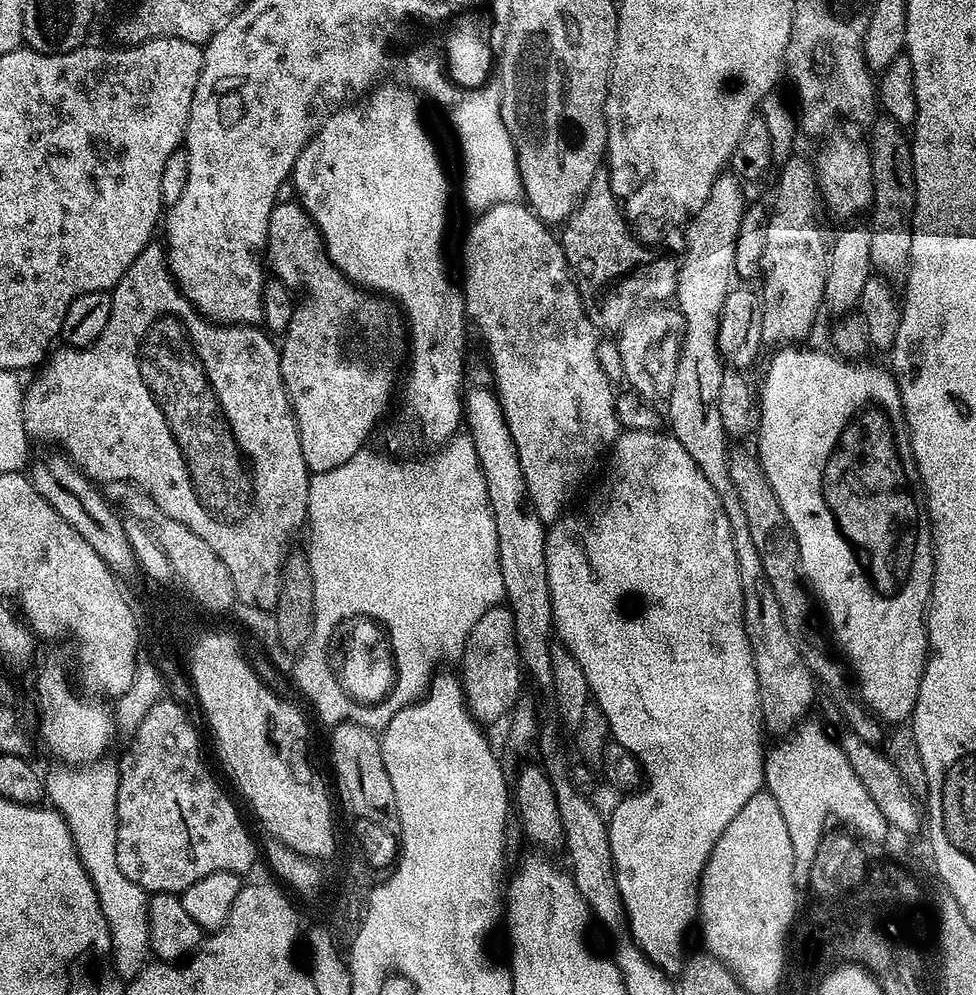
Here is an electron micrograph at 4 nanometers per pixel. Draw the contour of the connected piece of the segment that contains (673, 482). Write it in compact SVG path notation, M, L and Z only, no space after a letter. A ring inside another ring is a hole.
M621 431L617 436L615 444L610 449L610 457L612 461L608 464L608 473L604 476L604 481L600 484L600 489L592 496L592 501L588 504L588 509L585 512L572 512L561 515L560 519L551 521L550 527L547 529L548 537L546 538L546 578L550 582L550 598L552 599L552 626L558 640L561 640L563 647L569 654L573 655L581 667L582 673L586 676L591 699L602 710L602 714L606 714L608 719L608 731L611 739L615 743L626 746L626 750L630 750L636 755L636 759L642 765L643 775L646 777L647 786L641 787L639 790L633 791L625 800L620 800L616 804L616 809L613 810L612 816L607 817L608 833L610 834L610 854L614 858L614 866L616 867L616 881L618 882L618 894L624 903L624 915L626 917L626 928L630 933L630 939L640 947L644 952L645 958L661 968L663 972L669 974L679 973L685 959L686 951L684 952L684 935L688 932L688 927L693 927L694 921L698 916L698 905L700 902L700 880L704 877L704 867L710 858L710 854L714 850L714 842L718 842L718 838L722 838L722 830L726 830L726 826L730 826L730 822L734 818L734 814L738 814L738 810L742 810L742 806L746 806L746 802L750 802L750 798L754 798L756 792L761 791L765 787L764 782L764 758L766 755L766 743L764 744L764 736L766 737L766 729L764 726L764 715L762 714L762 706L760 705L760 691L758 690L758 674L754 666L754 654L752 647L748 641L748 635L744 629L744 603L742 602L742 578L738 574L738 558L734 554L734 538L730 534L730 522L726 518L726 510L722 510L722 502L718 498L718 494L714 494L714 486L710 486L710 482L706 482L706 477L702 475L702 470L698 470L698 466L694 466L694 458L690 458L690 454L686 454L686 446L682 446L682 442L678 442L663 431Z

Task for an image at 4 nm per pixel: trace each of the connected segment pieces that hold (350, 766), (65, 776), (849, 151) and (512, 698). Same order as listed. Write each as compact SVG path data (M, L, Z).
M337 724L331 732L328 748L332 751L332 768L336 771L337 782L344 787L353 815L380 824L398 838L401 819L398 817L394 788L390 786L390 774L386 774L386 762L382 762L379 735L373 729L357 724Z
M101 758L83 766L56 766L52 773L44 776L46 800L51 807L59 812L66 822L70 834L74 838L74 846L78 850L78 858L90 878L94 882L94 890L98 894L98 902L102 906L102 914L106 918L106 926L110 930L112 943L112 966L116 975L121 978L131 978L144 969L149 963L150 949L148 947L148 902L149 893L142 886L130 882L122 869L118 867L116 853L116 784L120 781L117 761Z
M852 136L827 137L828 145L814 159L816 187L820 190L823 207L832 216L848 222L872 203L872 153L869 145Z
M498 603L486 610L486 614L474 622L474 630L470 630L459 660L458 675L464 686L464 701L468 704L468 712L473 720L481 726L496 724L500 719L503 721L521 699L522 665L511 608Z

